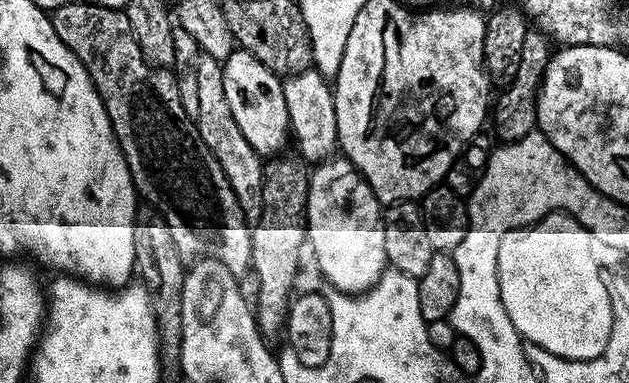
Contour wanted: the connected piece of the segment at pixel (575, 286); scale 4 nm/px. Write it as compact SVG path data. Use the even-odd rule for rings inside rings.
M563 212L548 214L546 217L541 218L537 224L525 228L507 230L499 240L498 268L496 269L498 272L499 294L502 296L502 304L506 308L511 323L514 324L516 331L527 343L538 344L544 350L562 356L564 359L596 359L605 351L607 346L611 345L609 338L610 332L613 331L613 308L606 293L606 286L602 283L599 257L594 252L592 242L594 243L593 235L579 221Z

